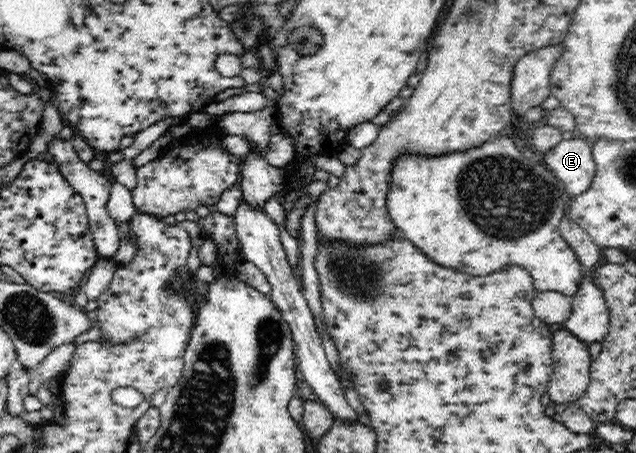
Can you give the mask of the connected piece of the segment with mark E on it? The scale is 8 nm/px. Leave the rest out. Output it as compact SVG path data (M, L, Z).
M576 137L563 139L540 159L559 180L567 198L583 194L593 182L595 161L590 141Z

